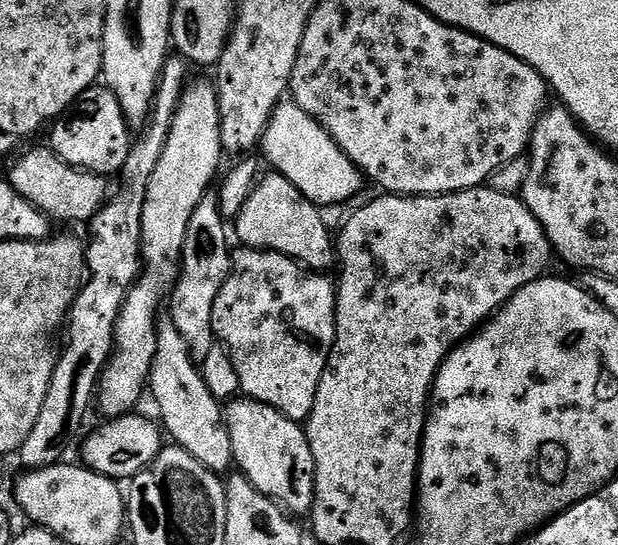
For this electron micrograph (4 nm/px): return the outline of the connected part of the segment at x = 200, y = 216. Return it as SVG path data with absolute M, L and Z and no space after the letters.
M210 191L203 195L203 199L199 199L199 205L195 207L195 211L191 215L191 223L187 223L187 239L183 243L183 255L181 256L181 274L177 277L177 285L167 302L168 316L172 317L175 327L179 327L179 335L183 335L183 339L189 344L190 350L200 351L202 354L214 348L215 338L213 335L213 320L211 319L211 311L215 311L215 299L219 295L219 291L223 287L223 283L229 278L229 270L233 267L233 258L231 256L231 248L229 249L229 237L231 241L231 233L225 230L227 225L226 218L221 215L221 198L216 192Z

